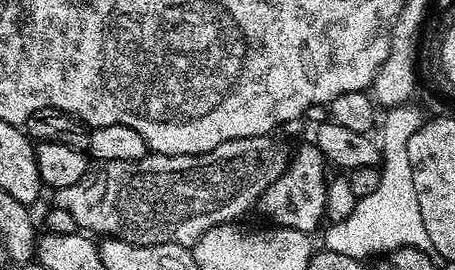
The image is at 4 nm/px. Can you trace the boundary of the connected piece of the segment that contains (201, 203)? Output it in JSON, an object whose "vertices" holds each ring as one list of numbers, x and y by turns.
{"vertices":[[257,135,224,141,216,149,195,155,160,155,147,153,136,161,108,161,98,168,87,170,76,185,59,187,53,192,53,202,72,215,75,225,98,237,123,239,133,247,151,247,175,243,193,248,194,243,213,227,234,223,249,207,257,204,261,195,287,172,288,151,270,135]]}

